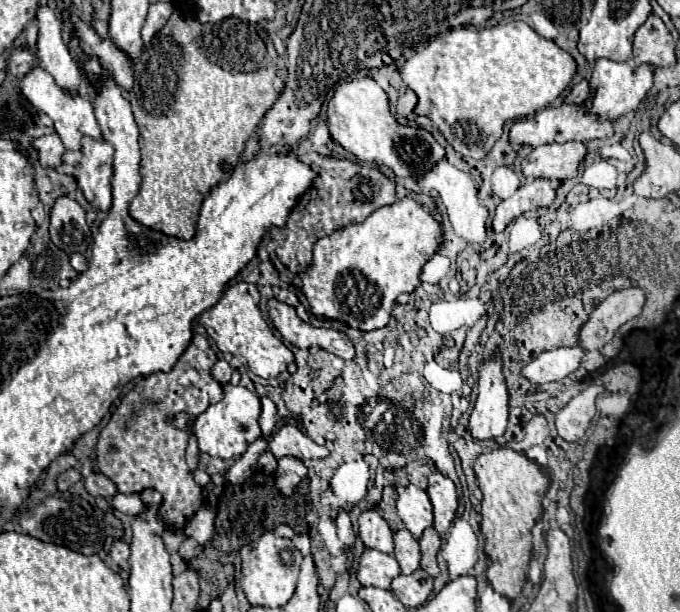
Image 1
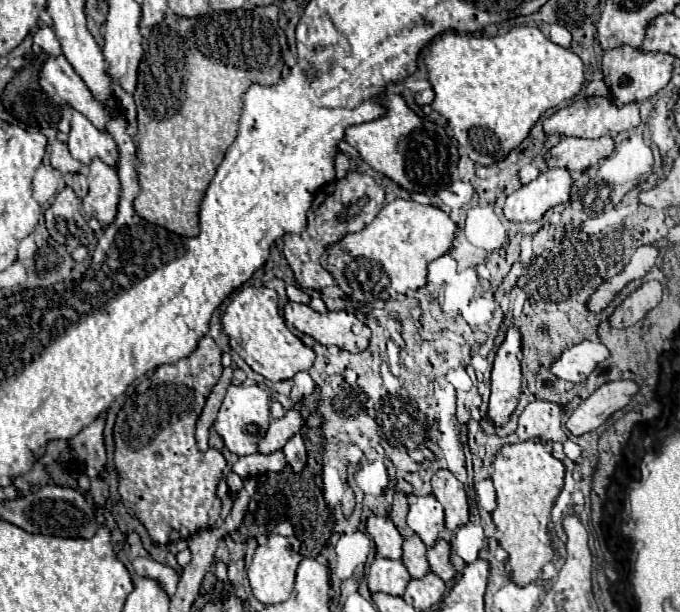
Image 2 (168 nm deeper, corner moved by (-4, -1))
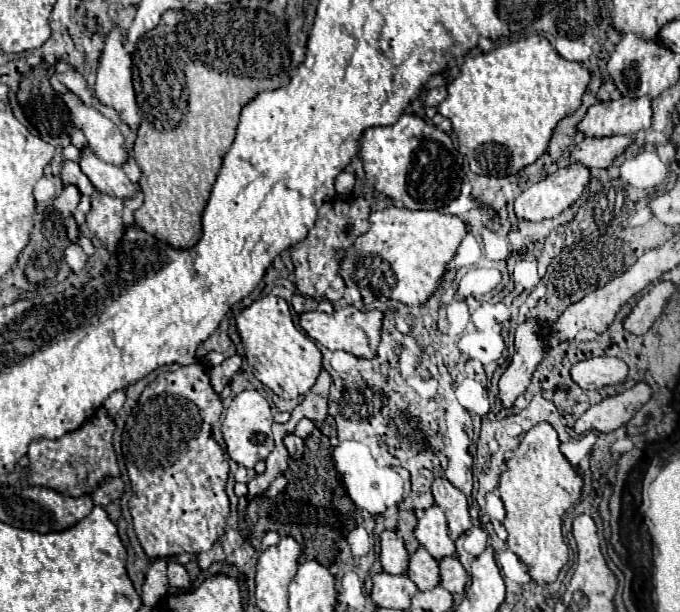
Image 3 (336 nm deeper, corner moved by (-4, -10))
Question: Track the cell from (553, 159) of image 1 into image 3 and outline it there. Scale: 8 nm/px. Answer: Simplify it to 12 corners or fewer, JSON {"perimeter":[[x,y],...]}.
{"perimeter":[[633,136],[583,138],[575,162],[609,168]]}

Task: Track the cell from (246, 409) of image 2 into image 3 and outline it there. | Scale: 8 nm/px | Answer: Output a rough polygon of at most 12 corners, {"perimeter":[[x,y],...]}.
{"perimeter":[[237,394],[221,426],[229,458],[245,468],[275,448],[271,406]]}

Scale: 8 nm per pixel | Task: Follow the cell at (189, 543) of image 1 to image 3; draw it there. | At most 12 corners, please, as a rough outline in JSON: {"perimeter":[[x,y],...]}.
{"perimeter":[[173,562],[167,566],[169,586],[191,586],[183,564]]}

